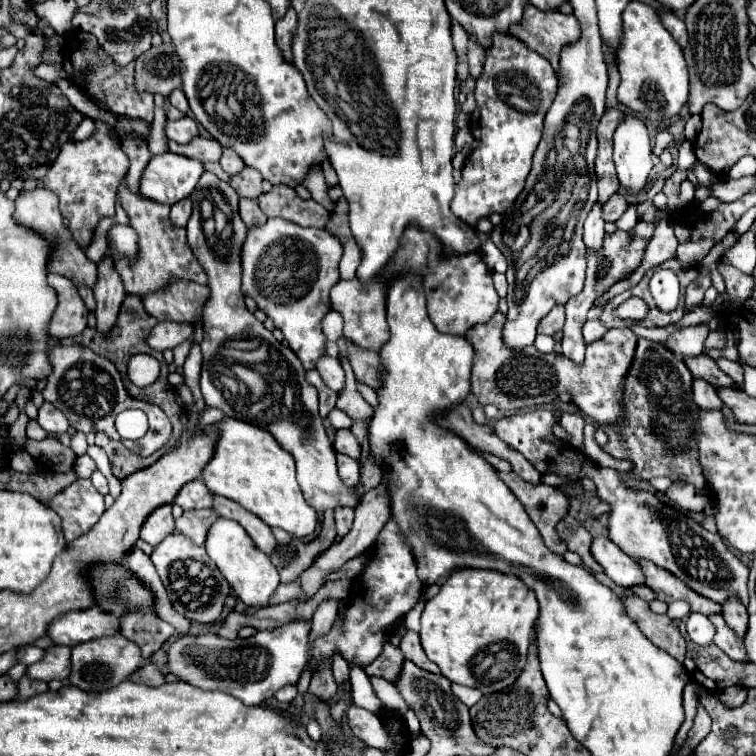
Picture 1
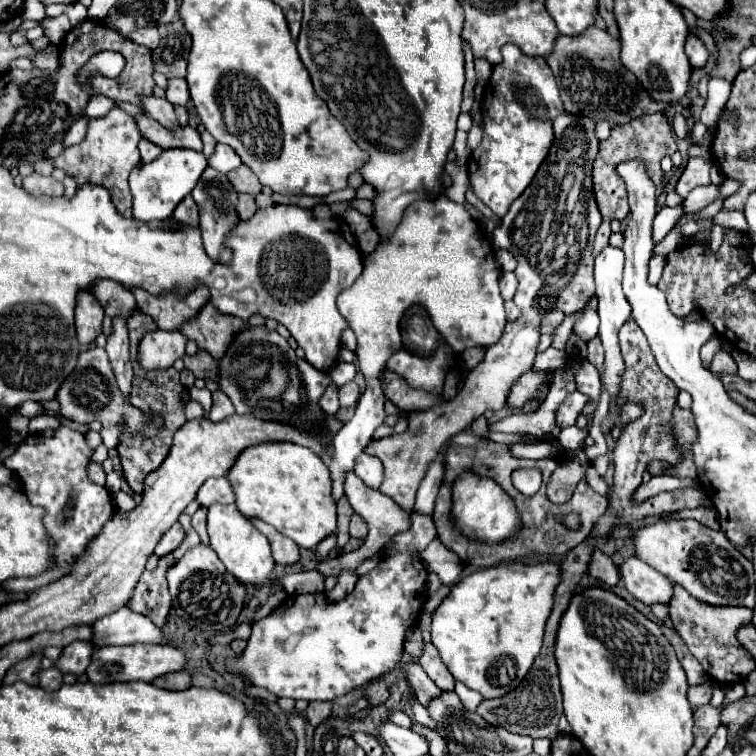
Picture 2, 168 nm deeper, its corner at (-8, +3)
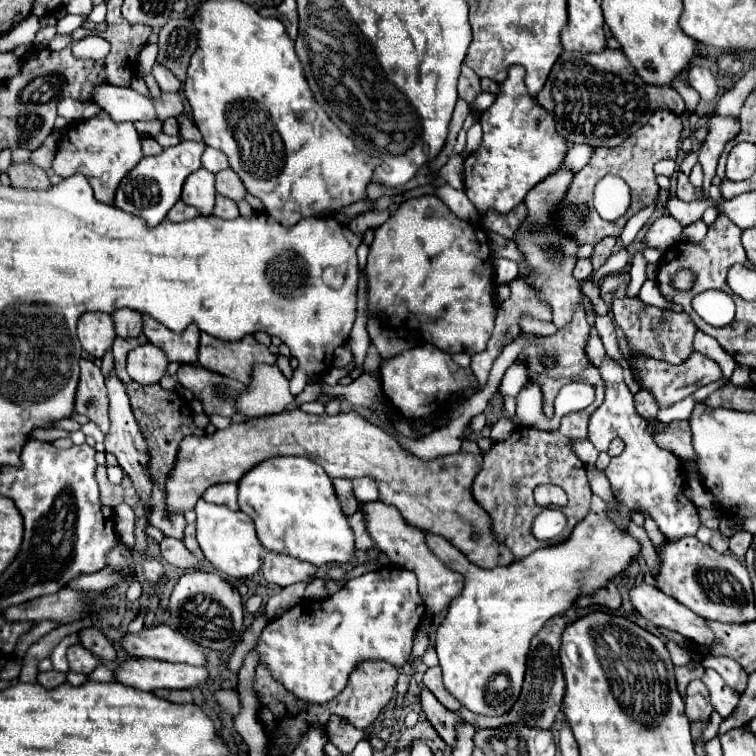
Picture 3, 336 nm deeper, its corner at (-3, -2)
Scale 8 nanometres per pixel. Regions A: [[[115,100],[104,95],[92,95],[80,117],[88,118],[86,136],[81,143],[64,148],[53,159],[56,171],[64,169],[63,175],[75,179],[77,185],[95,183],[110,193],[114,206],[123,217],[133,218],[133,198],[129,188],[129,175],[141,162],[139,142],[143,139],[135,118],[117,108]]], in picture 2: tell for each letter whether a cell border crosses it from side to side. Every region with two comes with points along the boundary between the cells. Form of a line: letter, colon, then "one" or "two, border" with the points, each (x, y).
A: two, border (116, 107), (111, 108), (101, 116), (92, 117), (89, 120)

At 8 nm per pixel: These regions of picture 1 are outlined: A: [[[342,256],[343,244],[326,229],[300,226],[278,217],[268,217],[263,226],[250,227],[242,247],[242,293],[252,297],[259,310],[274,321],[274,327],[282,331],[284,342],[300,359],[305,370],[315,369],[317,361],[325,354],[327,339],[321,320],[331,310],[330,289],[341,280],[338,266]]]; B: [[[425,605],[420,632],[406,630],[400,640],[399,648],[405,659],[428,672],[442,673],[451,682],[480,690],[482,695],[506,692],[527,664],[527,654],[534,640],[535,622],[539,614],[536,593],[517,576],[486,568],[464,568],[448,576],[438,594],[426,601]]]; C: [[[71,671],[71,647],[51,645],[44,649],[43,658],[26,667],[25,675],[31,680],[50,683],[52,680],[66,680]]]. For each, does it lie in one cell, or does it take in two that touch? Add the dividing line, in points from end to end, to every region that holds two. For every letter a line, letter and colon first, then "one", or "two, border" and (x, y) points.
A: one
B: two, border (419, 633), (420, 645), (425, 655), (438, 666), (441, 672)
C: one

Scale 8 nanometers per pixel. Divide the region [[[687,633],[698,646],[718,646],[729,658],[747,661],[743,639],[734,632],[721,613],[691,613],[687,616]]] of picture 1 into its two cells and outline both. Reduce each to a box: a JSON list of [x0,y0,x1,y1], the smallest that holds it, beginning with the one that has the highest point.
[[687,613,716,646],[709,613,747,661]]

